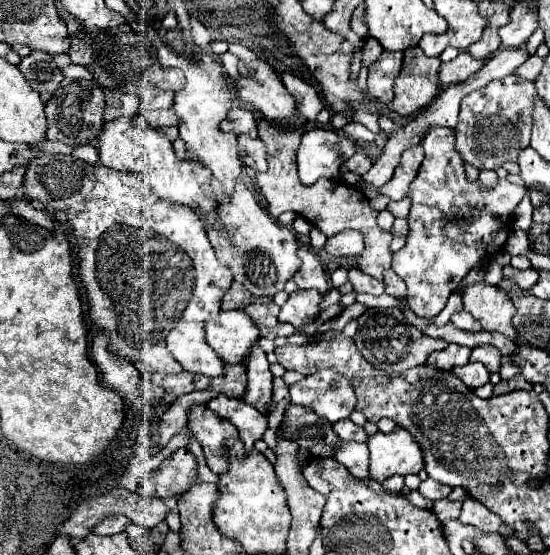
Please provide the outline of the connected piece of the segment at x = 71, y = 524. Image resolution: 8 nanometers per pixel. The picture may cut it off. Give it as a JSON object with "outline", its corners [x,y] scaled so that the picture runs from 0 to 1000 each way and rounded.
{"outline":[[[207,877],[207,881],[196,885],[193,892],[178,892],[178,895],[171,895],[171,899],[160,899],[160,903],[145,906],[145,910],[135,917],[135,924],[127,928],[127,935],[116,939],[113,960],[124,964],[124,968],[131,968],[131,971],[153,971],[153,968],[167,957],[167,950],[171,950],[178,939],[185,939],[185,935],[196,932],[196,928],[211,928],[211,924],[215,924],[215,928],[229,928],[233,935],[240,935],[247,946],[255,946],[255,950],[262,950],[262,953],[276,953],[280,946],[287,946],[291,939],[298,939],[302,921],[309,921],[309,917],[298,910],[295,899],[258,899],[258,895],[251,895],[251,888],[236,888],[236,885],[229,885],[229,881]]]}

